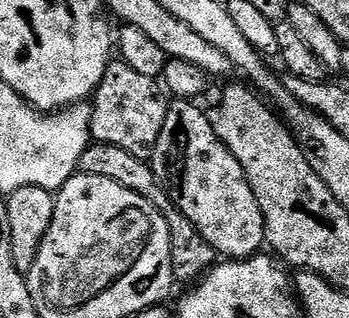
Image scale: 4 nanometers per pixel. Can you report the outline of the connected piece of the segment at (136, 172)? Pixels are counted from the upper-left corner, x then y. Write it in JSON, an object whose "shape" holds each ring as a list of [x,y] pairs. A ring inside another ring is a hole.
{"shape":[[[95,141],[89,142],[88,147],[82,153],[78,166],[79,174],[90,177],[110,177],[110,181],[118,181],[118,185],[126,185],[126,189],[134,189],[138,197],[146,197],[158,213],[166,221],[170,229],[170,261],[172,262],[172,278],[177,284],[192,285],[202,276],[211,271],[218,262],[216,250],[194,229],[194,225],[178,209],[175,198],[170,194],[167,186],[160,184],[158,176],[152,172],[153,164],[147,159],[133,157],[131,153],[126,153],[126,149],[118,149],[118,145],[106,145]]]}

